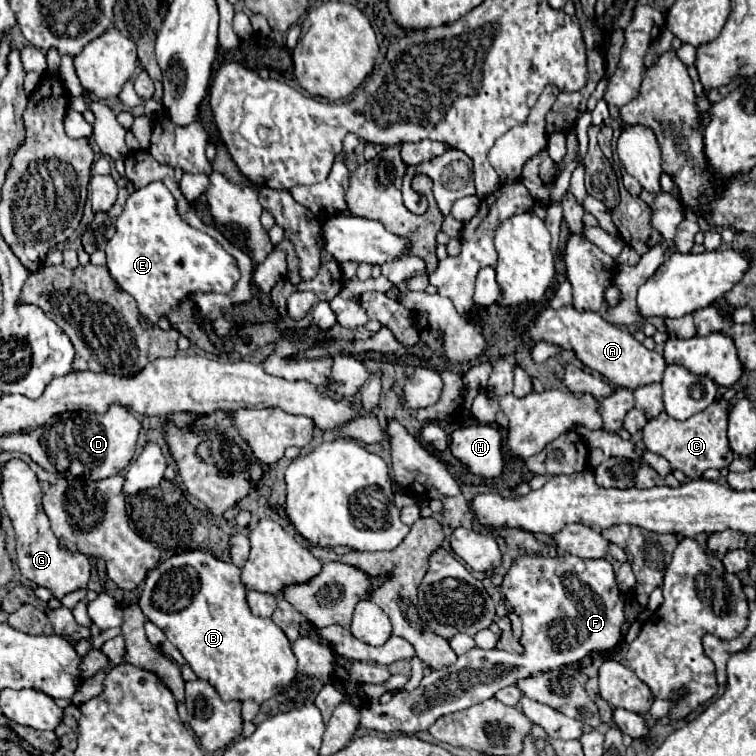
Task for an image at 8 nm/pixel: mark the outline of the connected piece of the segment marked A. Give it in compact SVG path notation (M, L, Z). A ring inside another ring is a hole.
M573 306L559 310L547 308L535 318L533 324L529 324L527 332L535 342L543 340L563 346L565 350L573 350L585 366L603 374L611 384L619 388L635 390L645 384L661 382L663 370L667 366L661 354L657 354L655 350L647 350L627 330L603 320L599 312L577 312Z

